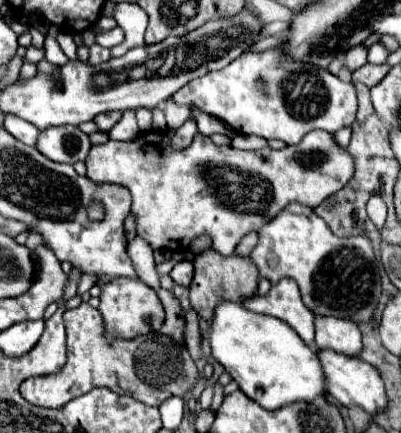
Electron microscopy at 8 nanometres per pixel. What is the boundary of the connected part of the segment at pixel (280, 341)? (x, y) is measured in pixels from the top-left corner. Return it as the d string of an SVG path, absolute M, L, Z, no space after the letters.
M221 302L209 328L209 346L217 362L233 376L239 388L257 404L277 410L291 402L313 402L327 394L327 380L313 346L307 346L301 336L279 318L251 314L241 304Z

